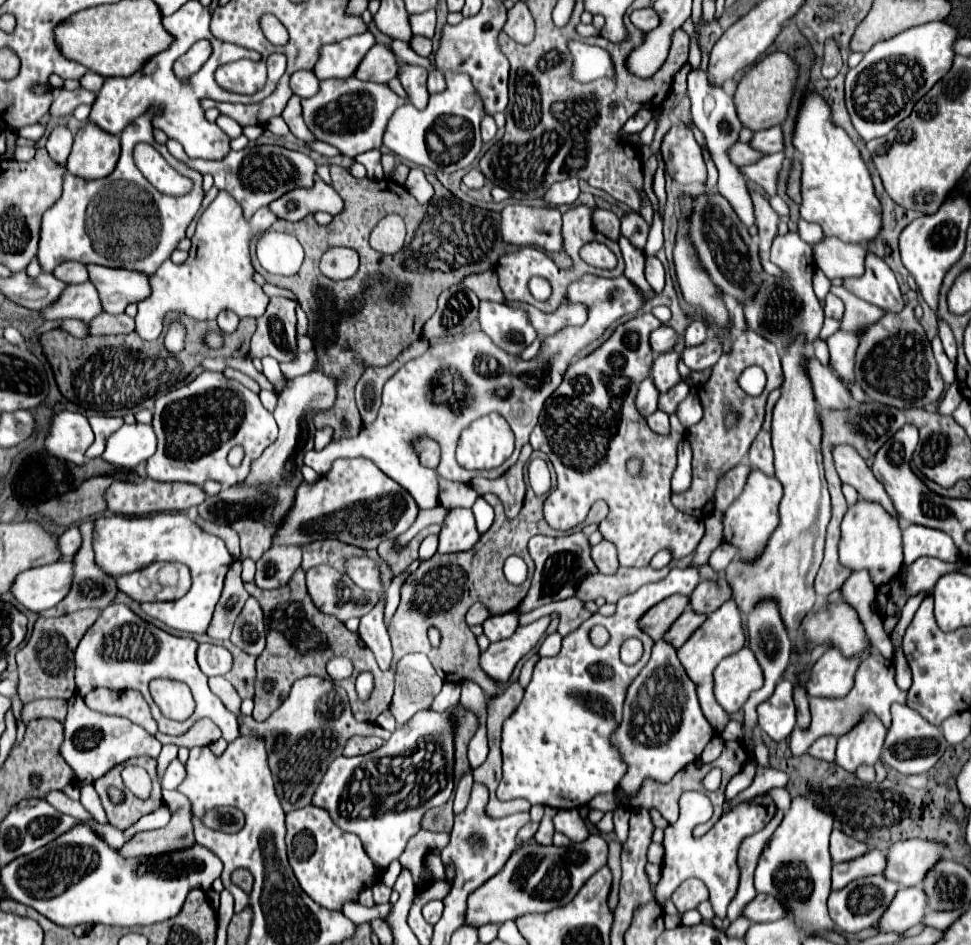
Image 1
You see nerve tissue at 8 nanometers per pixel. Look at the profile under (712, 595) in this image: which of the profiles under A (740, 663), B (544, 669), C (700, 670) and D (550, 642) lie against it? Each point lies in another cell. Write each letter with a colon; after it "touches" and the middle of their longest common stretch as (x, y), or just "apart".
A: apart
B: touches (695, 587)
C: touches (719, 607)
D: apart

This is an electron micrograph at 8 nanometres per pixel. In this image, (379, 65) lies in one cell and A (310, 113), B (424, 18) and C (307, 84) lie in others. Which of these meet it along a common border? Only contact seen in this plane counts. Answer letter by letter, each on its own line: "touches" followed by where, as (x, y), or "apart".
A: touches (370, 80)
B: apart
C: apart

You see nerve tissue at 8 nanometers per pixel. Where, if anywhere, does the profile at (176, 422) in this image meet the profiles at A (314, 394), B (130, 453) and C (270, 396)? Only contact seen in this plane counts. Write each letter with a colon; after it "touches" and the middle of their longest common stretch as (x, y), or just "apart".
A: touches (266, 448)
B: touches (156, 441)
C: touches (263, 404)

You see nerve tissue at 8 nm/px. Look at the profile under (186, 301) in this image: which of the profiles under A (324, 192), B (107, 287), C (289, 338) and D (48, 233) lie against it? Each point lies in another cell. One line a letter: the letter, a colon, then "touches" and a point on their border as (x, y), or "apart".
A: touches (274, 213)
B: touches (150, 290)
C: touches (265, 310)
D: touches (161, 265)

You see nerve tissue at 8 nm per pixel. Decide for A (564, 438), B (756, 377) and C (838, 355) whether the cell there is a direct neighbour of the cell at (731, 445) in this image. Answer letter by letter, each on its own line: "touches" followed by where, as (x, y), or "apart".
A: touches (683, 512)
B: touches (743, 389)
C: apart

